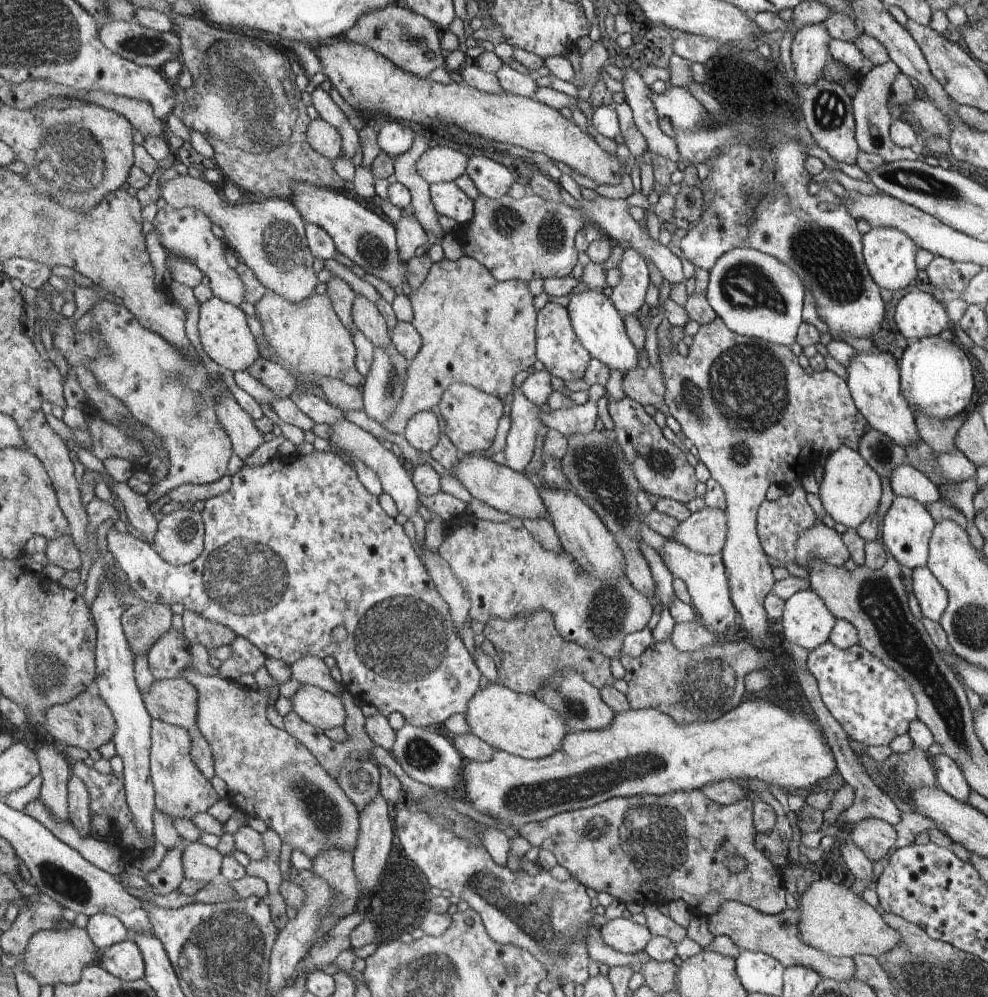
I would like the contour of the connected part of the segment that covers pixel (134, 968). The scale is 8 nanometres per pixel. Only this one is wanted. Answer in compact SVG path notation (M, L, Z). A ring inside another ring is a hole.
M131 940L107 948L98 965L109 974L125 981L144 979L145 960L141 950Z

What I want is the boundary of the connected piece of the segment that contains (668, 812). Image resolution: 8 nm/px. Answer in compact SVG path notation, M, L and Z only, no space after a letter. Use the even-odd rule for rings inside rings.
M700 789L692 791L675 791L674 793L668 793L666 795L653 796L650 794L642 794L637 796L615 797L604 803L599 803L594 807L582 808L576 811L564 812L542 820L541 822L528 822L524 826L520 826L515 836L520 836L526 839L532 847L543 848L550 851L558 860L560 866L568 869L573 879L578 879L583 886L588 886L590 889L596 890L600 893L602 891L609 892L616 896L622 903L635 902L642 904L669 904L676 900L683 900L692 914L696 916L708 916L717 912L719 906L726 901L736 901L748 906L754 907L756 910L766 915L778 915L786 911L786 886L782 882L782 878L776 878L780 876L778 868L760 852L756 850L754 846L754 836L756 836L756 830L754 830L753 822L753 804L755 799L753 797L744 798L738 800L734 804L721 805L720 803L714 803L705 794L700 792ZM740 854L744 860L746 860L746 870L733 874L729 870L729 859Z

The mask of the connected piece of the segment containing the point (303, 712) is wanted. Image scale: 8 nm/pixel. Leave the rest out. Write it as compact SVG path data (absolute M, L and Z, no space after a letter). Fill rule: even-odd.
M304 684L290 699L293 711L316 730L346 726L346 708L339 694L330 694L321 687Z

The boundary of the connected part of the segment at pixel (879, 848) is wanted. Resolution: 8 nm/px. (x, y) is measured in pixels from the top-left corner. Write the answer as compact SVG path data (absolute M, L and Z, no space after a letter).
M866 818L852 825L850 838L872 862L880 862L896 844L894 826L878 818Z

